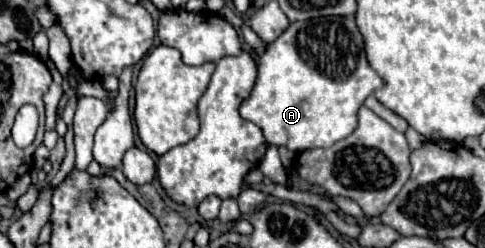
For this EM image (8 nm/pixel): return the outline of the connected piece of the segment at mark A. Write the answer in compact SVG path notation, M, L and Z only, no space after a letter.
M319 16L319 18L313 18L313 20L303 20L303 22L291 22L287 26L287 30L283 30L283 34L267 46L265 54L261 54L257 58L257 66L259 66L259 76L257 76L257 82L249 94L249 98L245 98L239 106L239 114L245 118L245 120L251 120L253 124L257 124L261 130L263 130L263 136L267 140L267 144L271 146L285 146L287 150L291 152L303 152L303 150L309 150L309 148L329 148L333 146L337 140L349 136L355 128L357 128L357 110L359 106L363 104L363 100L367 96L371 96L377 88L383 86L383 80L377 76L377 72L369 66L367 58L365 58L365 50L363 50L363 38L357 30L357 24L355 24L355 18L353 16Z

